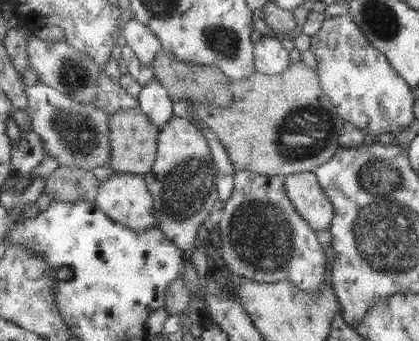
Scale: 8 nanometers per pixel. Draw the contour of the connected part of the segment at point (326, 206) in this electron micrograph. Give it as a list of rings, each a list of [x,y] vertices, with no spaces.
[[[314,172],[286,176],[285,186],[295,208],[314,230],[332,227],[335,209]]]

